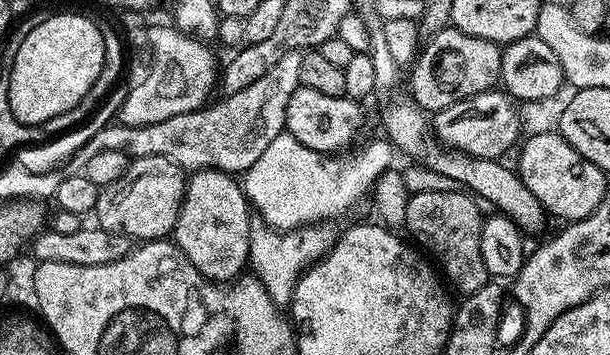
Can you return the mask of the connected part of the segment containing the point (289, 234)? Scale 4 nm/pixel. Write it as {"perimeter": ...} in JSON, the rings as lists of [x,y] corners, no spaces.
{"perimeter":[[[256,214],[249,218],[249,264],[252,275],[263,282],[267,294],[278,306],[293,303],[293,291],[299,278],[317,260],[323,259],[336,243],[339,232],[329,222],[307,224],[299,228],[278,230],[269,227],[265,220]]]}

